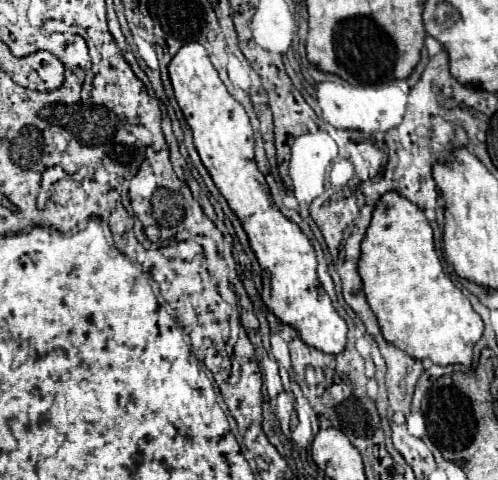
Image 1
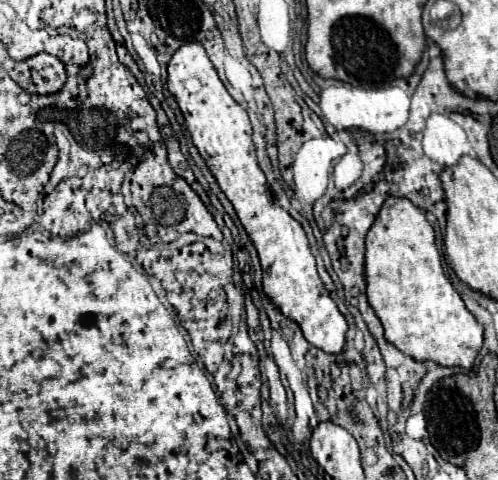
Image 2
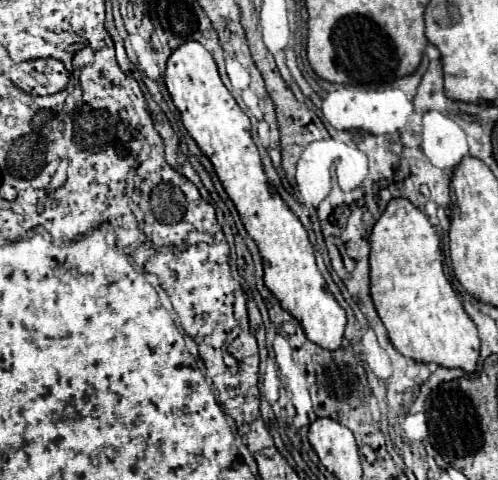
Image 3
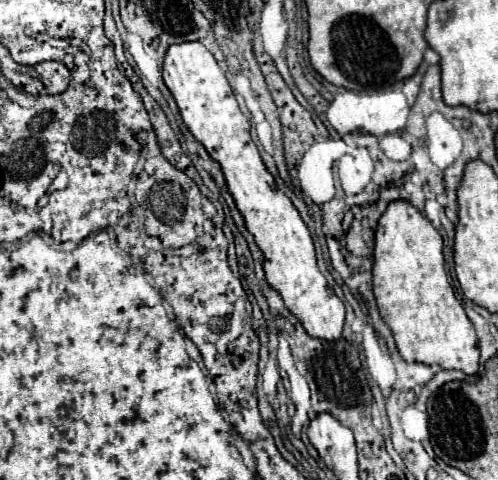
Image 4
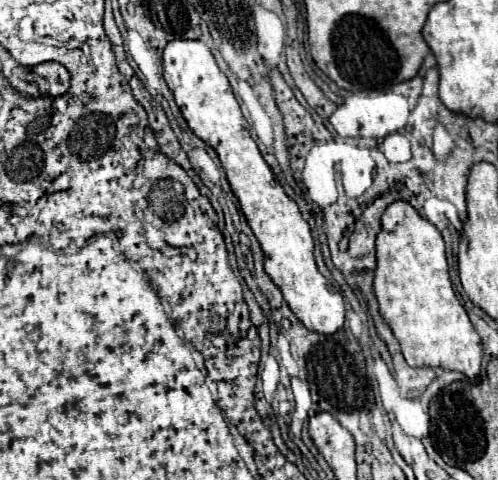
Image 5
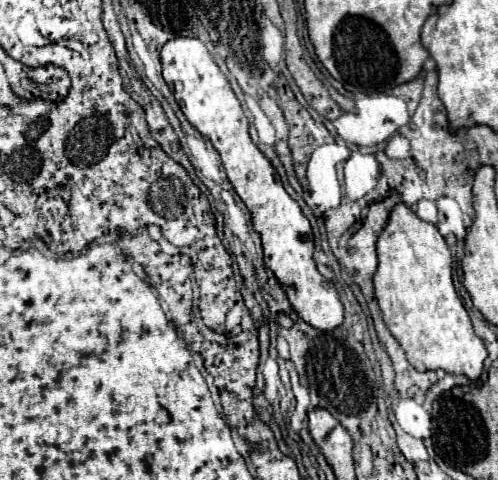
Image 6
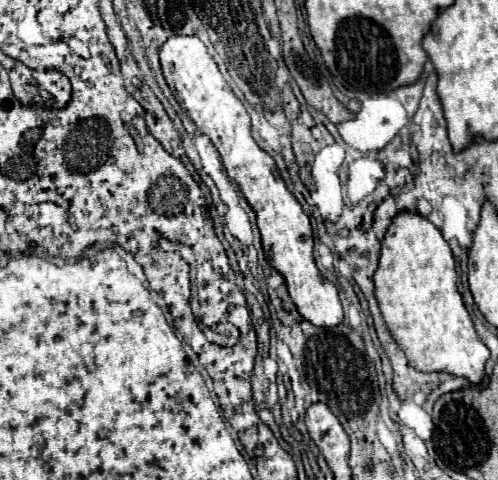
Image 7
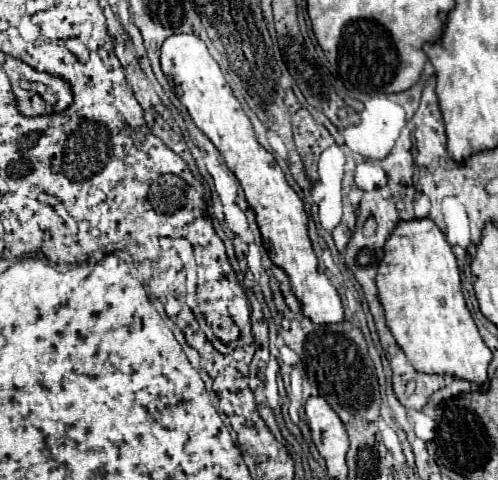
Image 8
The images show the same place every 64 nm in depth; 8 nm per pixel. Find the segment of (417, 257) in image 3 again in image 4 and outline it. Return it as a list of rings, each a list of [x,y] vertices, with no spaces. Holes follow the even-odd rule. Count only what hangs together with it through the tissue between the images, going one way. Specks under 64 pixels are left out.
[[[394,200],[382,214],[374,248],[374,296],[382,320],[390,326],[406,362],[462,370],[472,376],[480,368],[478,338],[462,304],[448,284],[442,236],[410,202]]]

